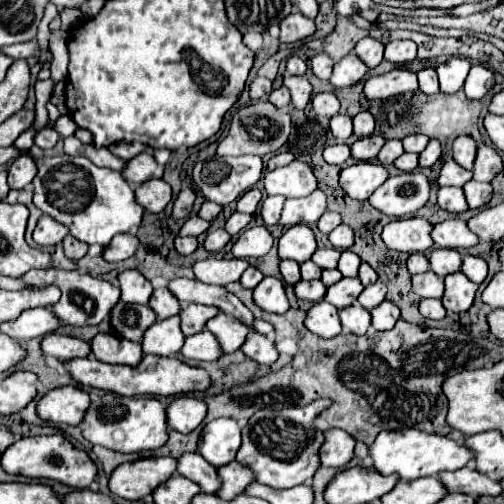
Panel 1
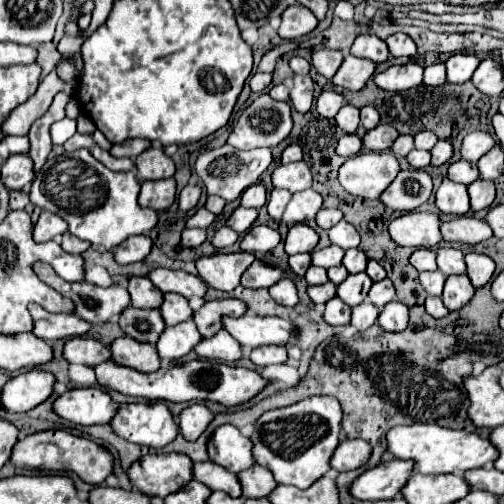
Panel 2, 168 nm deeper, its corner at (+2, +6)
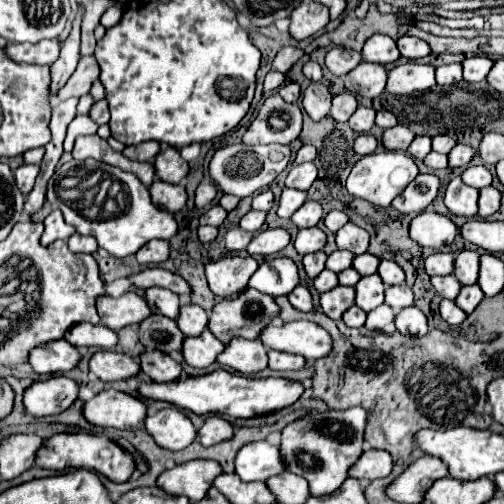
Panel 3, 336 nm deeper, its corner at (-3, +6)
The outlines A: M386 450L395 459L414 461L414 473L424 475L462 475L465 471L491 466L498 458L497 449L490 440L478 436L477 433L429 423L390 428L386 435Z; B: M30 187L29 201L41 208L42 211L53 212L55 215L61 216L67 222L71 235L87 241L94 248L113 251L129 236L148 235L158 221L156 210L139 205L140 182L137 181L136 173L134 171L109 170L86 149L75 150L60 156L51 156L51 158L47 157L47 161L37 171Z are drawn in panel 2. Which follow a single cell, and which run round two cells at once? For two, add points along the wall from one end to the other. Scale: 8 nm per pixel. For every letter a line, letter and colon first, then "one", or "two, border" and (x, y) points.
A: one
B: one

